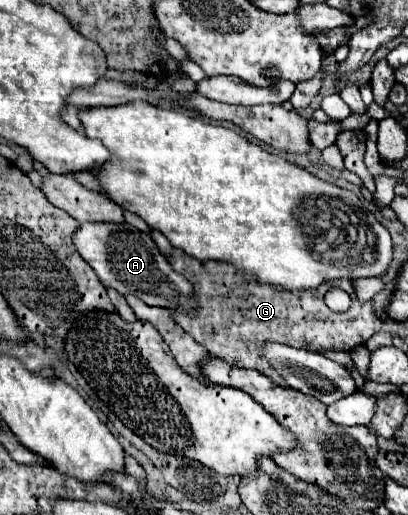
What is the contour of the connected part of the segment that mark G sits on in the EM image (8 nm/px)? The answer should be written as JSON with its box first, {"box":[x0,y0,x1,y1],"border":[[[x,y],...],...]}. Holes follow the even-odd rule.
{"box":[170,248,382,386],"border":[[[174,248],[170,262],[186,262],[180,274],[184,274],[194,284],[196,302],[198,302],[194,316],[174,314],[176,322],[212,356],[218,356],[230,362],[230,366],[254,368],[266,374],[270,380],[274,380],[280,386],[286,386],[284,378],[258,354],[266,340],[284,342],[294,348],[304,348],[312,352],[318,352],[320,348],[350,350],[354,346],[364,344],[372,334],[376,334],[382,328],[382,322],[376,318],[372,310],[372,302],[360,304],[350,280],[324,282],[318,290],[302,290],[302,294],[298,294],[292,290],[262,286],[252,274],[240,272],[238,268],[226,262],[214,264],[212,260],[202,262],[202,260],[190,258],[180,248]],[[216,272],[218,272],[218,284],[216,284]],[[332,286],[340,286],[350,294],[352,306],[346,312],[332,312],[326,306],[324,294]]]}

